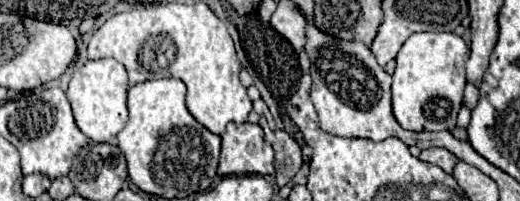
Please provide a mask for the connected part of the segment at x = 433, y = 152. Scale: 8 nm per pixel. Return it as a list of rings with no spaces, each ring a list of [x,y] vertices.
[[[430,147],[430,149],[424,149],[424,151],[420,153],[420,159],[438,165],[438,167],[444,169],[446,173],[452,173],[452,169],[454,169],[456,163],[458,163],[458,157],[452,155],[450,151],[446,151],[446,149],[442,149],[442,147]]]

